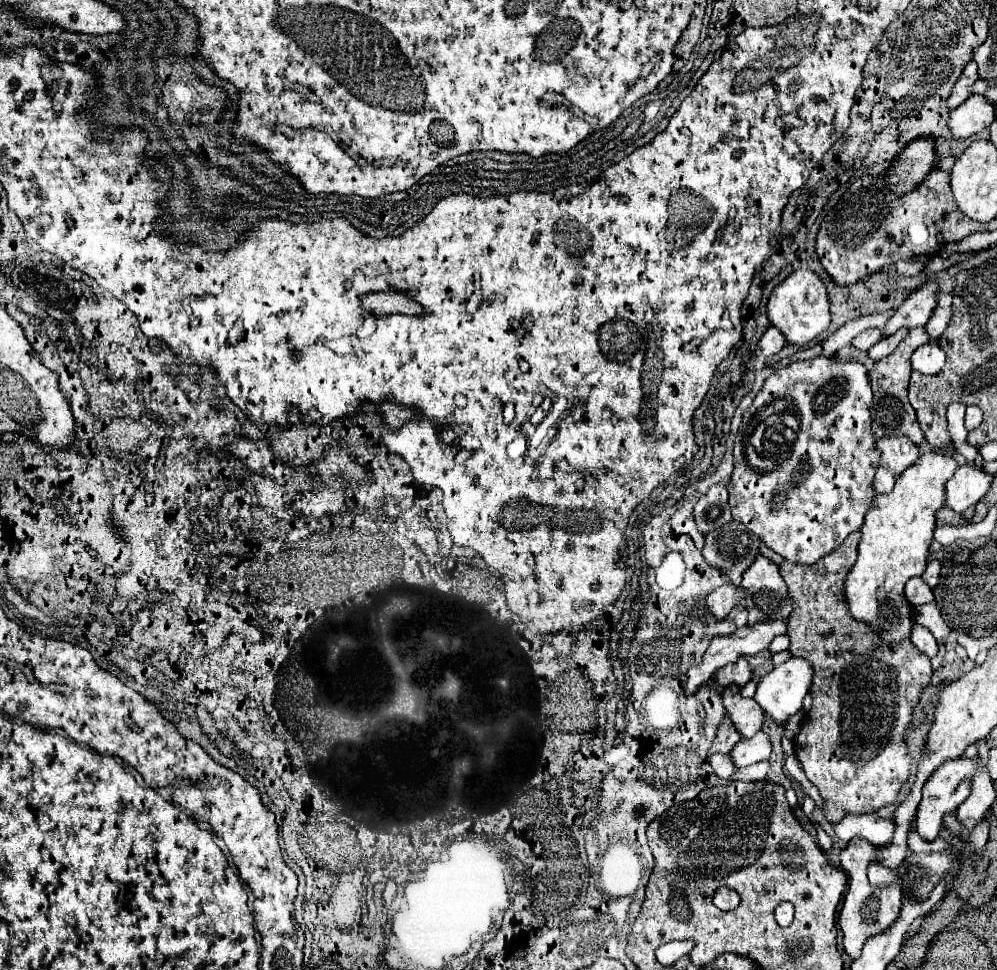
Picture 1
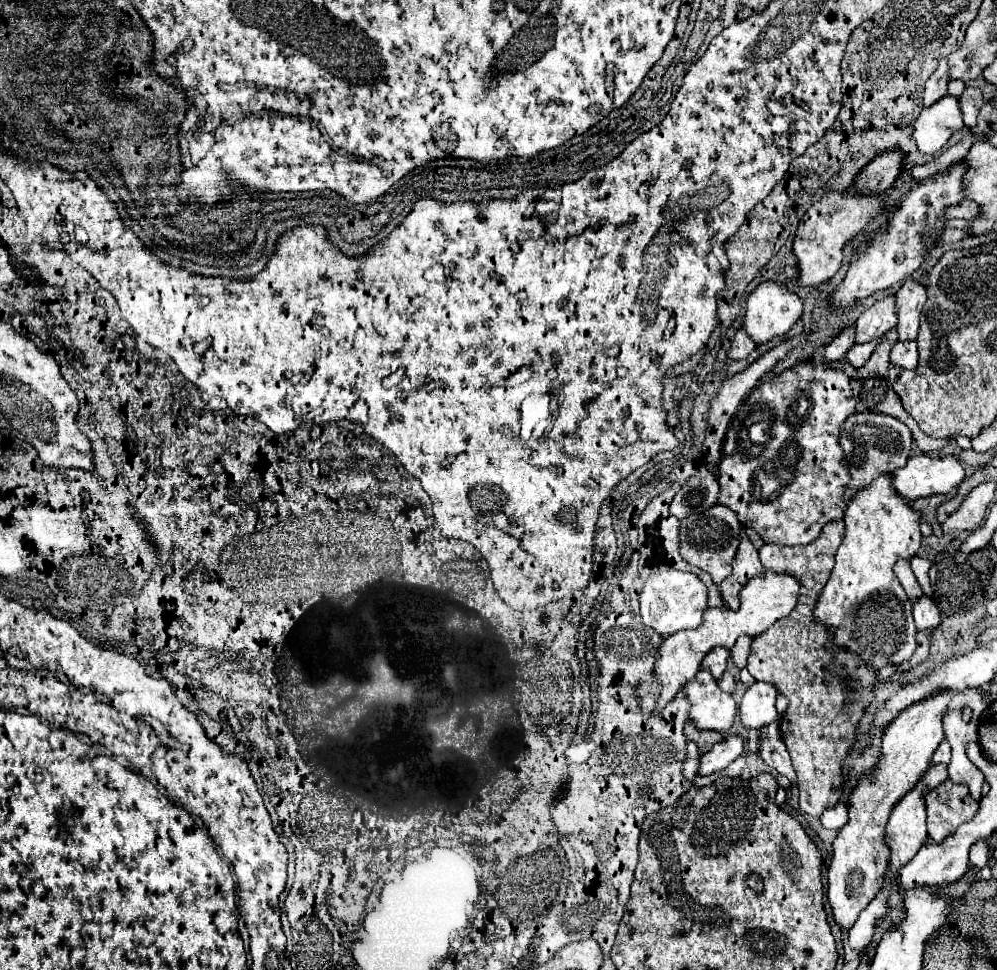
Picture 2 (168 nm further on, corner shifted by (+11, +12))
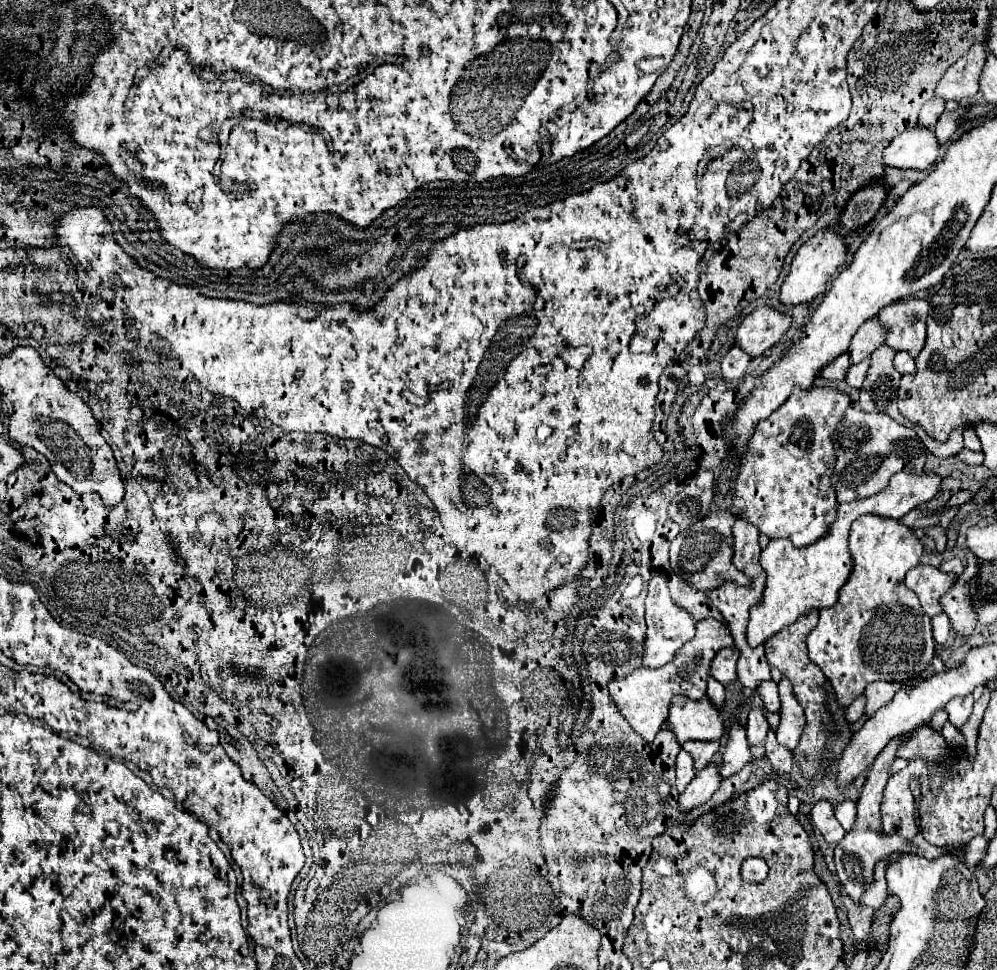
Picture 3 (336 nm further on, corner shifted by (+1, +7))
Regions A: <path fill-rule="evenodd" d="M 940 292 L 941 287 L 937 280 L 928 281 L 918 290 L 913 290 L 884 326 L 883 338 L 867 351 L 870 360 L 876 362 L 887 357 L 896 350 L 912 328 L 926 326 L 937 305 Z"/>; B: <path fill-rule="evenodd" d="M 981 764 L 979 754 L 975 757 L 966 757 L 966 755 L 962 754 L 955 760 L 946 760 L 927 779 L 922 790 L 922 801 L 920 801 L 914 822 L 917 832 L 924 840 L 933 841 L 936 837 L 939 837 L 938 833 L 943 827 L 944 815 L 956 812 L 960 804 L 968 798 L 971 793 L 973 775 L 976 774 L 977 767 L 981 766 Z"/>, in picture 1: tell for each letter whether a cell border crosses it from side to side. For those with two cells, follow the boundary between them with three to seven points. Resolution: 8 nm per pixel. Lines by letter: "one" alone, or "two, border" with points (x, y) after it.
A: two, border (909, 331), (906, 327), (901, 327), (890, 335), (883, 336)
B: one

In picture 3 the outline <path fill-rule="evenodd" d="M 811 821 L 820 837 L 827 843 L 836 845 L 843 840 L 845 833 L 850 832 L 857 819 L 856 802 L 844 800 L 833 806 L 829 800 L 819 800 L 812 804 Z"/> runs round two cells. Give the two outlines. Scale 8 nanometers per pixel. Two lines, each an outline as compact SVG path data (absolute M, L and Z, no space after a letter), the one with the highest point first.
M822 799L812 806L810 820L814 828L820 833L820 837L833 846L841 842L846 830L836 820L833 804L829 800Z
M844 800L844 802L834 807L834 811L836 820L839 821L839 824L841 824L846 832L850 832L855 819L857 819L856 802Z

